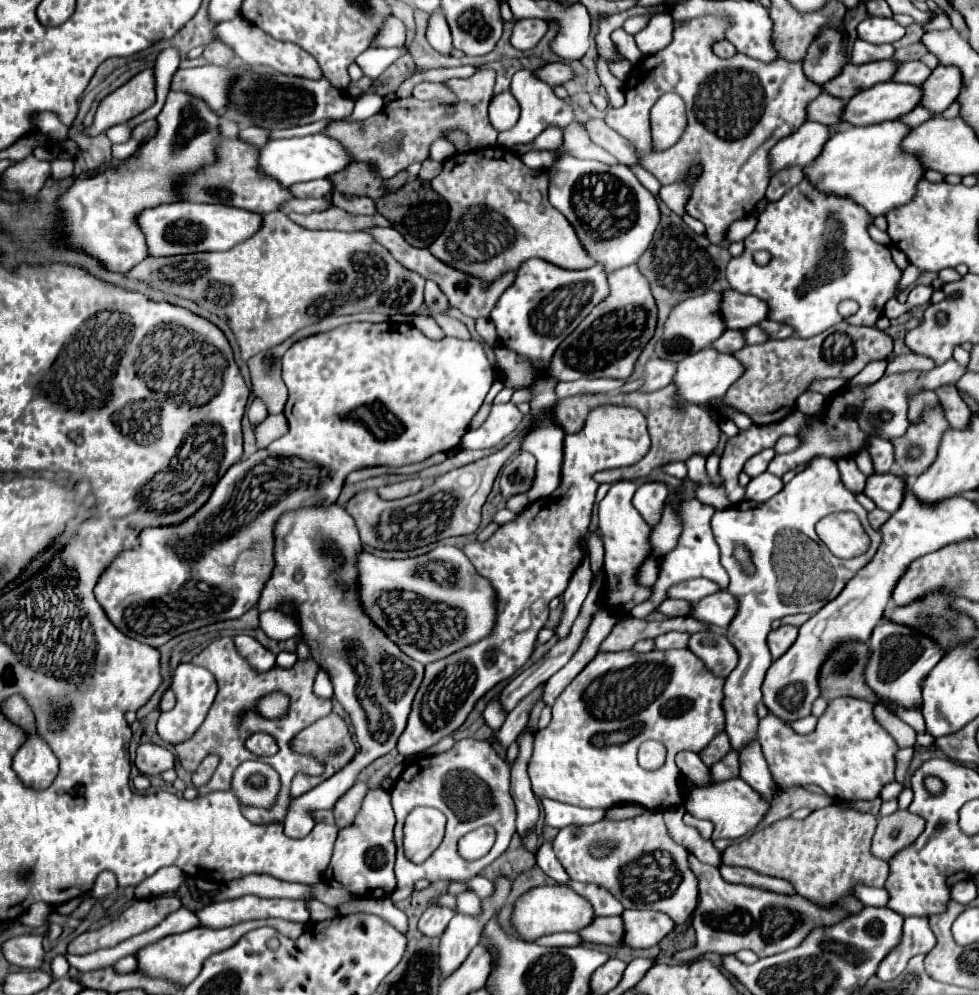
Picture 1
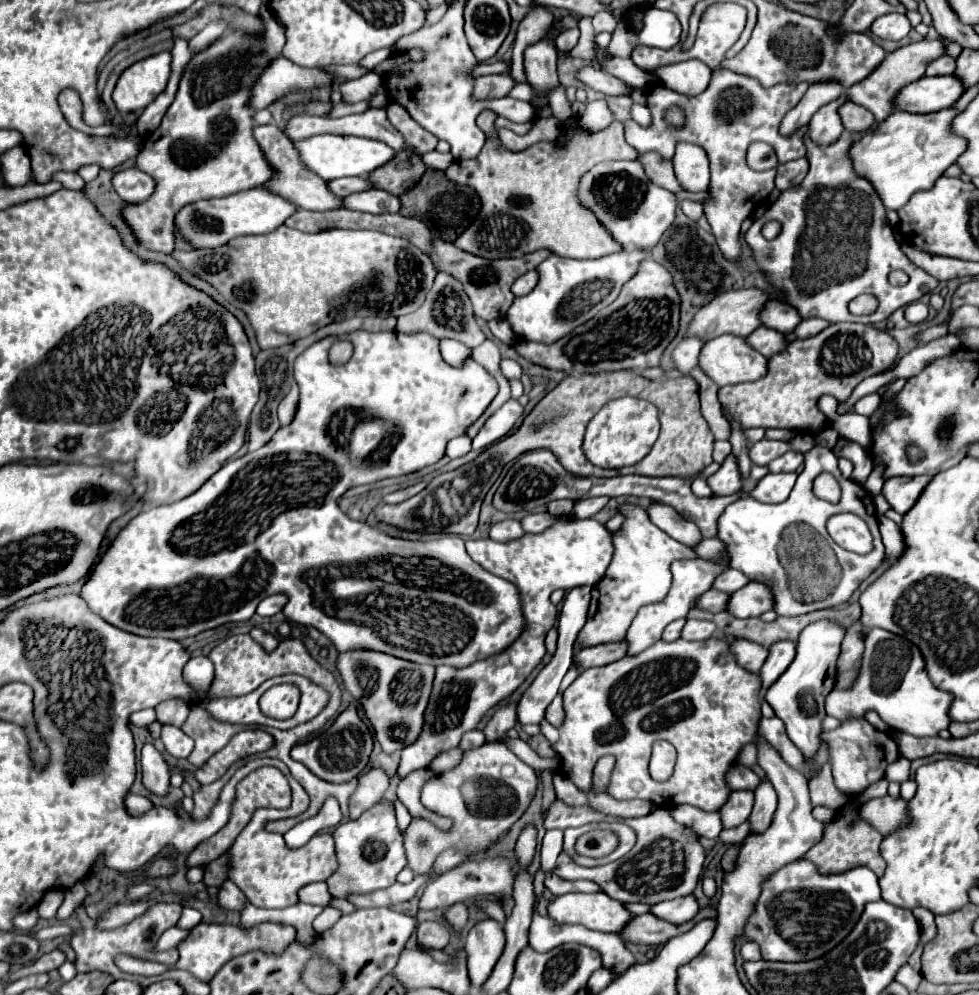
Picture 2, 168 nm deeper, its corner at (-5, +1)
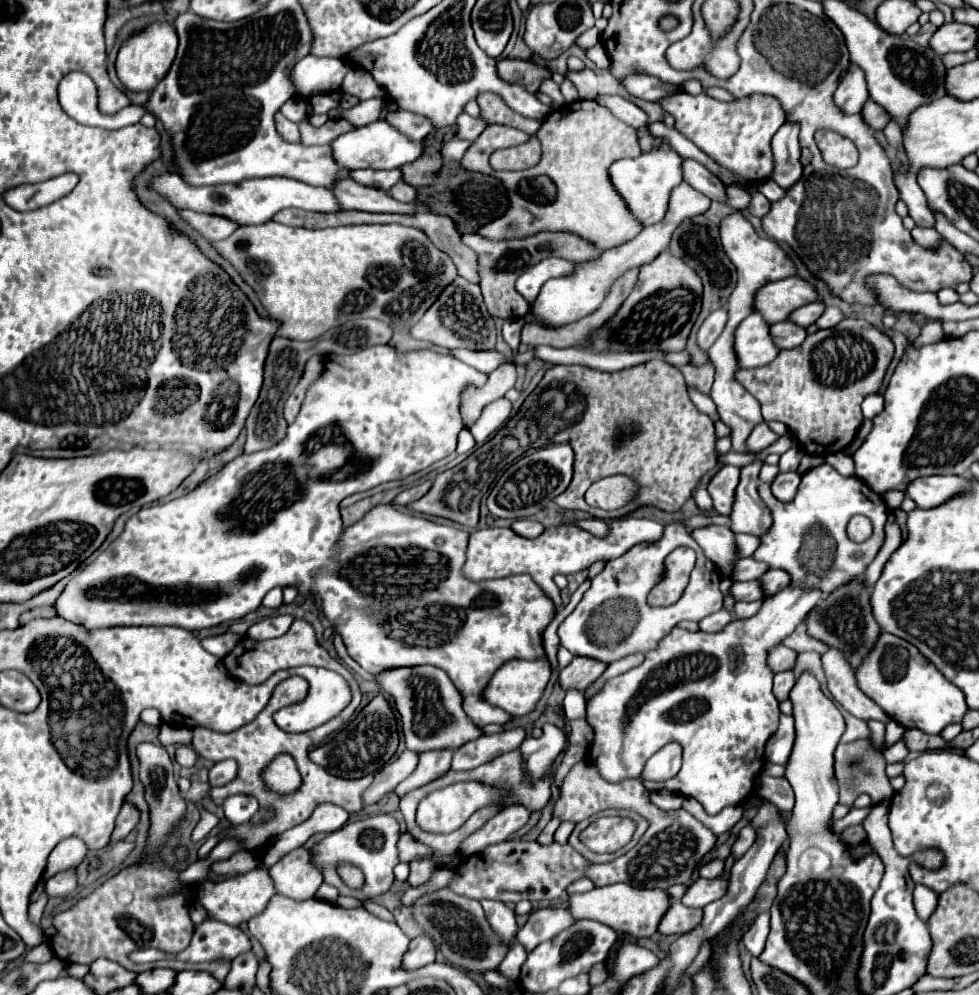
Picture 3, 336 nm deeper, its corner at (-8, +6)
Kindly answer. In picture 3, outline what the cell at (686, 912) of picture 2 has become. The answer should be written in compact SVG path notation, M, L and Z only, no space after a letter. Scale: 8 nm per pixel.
M723 873L717 879L697 879L687 887L681 903L685 907L701 909L701 907L709 905L711 901L723 897L725 889L727 889L727 873Z

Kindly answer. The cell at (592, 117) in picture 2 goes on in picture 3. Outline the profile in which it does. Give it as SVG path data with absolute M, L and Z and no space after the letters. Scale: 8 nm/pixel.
M599 95L595 101L599 101L599 105L607 107L617 119L629 123L635 129L641 127L641 125L647 125L647 115L637 105L633 105L631 101L627 101L623 97L617 97L617 95Z

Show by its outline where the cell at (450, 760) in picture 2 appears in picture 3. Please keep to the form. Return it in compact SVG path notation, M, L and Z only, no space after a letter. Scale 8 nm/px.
M511 727L511 729L503 729L501 733L495 733L495 735L477 737L455 749L451 767L455 771L475 769L503 753L517 749L523 739L525 739L525 731L521 727Z

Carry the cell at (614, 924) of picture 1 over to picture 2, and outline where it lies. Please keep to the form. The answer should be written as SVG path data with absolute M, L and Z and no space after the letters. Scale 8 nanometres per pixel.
M711 905L700 910L696 917L686 924L672 924L654 914L642 914L642 916L636 916L636 920L632 920L632 924L628 924L628 932L624 932L624 940L636 942L636 944L648 944L648 946L666 944L670 938L688 932L699 921L717 916L717 908Z

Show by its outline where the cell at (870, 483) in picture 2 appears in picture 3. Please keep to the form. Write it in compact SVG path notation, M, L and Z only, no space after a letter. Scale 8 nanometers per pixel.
M885 491L885 493L883 493L883 501L887 503L889 509L897 509L897 507L901 505L903 497L905 497L903 491Z

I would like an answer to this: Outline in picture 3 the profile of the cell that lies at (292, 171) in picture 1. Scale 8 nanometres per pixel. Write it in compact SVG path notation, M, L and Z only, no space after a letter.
M383 119L363 125L363 127L355 127L339 137L335 137L329 143L331 151L333 151L333 159L335 163L339 163L339 167L343 167L345 171L353 171L353 169L397 169L405 163L415 161L421 153L423 147L421 143L415 143L411 139L407 139L403 133L399 133L395 127L391 127L389 123L385 123Z

